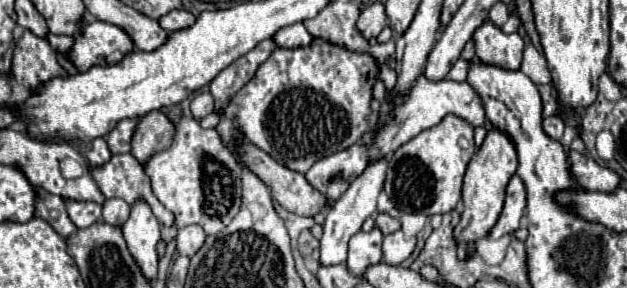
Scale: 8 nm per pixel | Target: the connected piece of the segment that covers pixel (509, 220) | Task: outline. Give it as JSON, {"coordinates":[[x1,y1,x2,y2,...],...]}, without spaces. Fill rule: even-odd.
{"coordinates":[[514,174,506,188,504,210,502,210,496,226,490,230,488,238,500,238,504,234,516,232,520,226,520,220,524,216,524,208,526,208,526,188,524,188,522,178]]}

